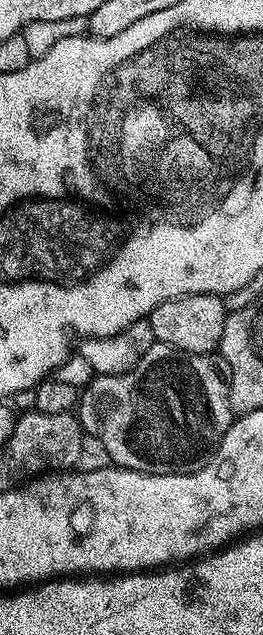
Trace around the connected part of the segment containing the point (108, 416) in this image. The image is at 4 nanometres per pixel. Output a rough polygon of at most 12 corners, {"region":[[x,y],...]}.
{"region":[[156,341],[79,394],[114,467],[194,474],[235,421],[207,354]]}

